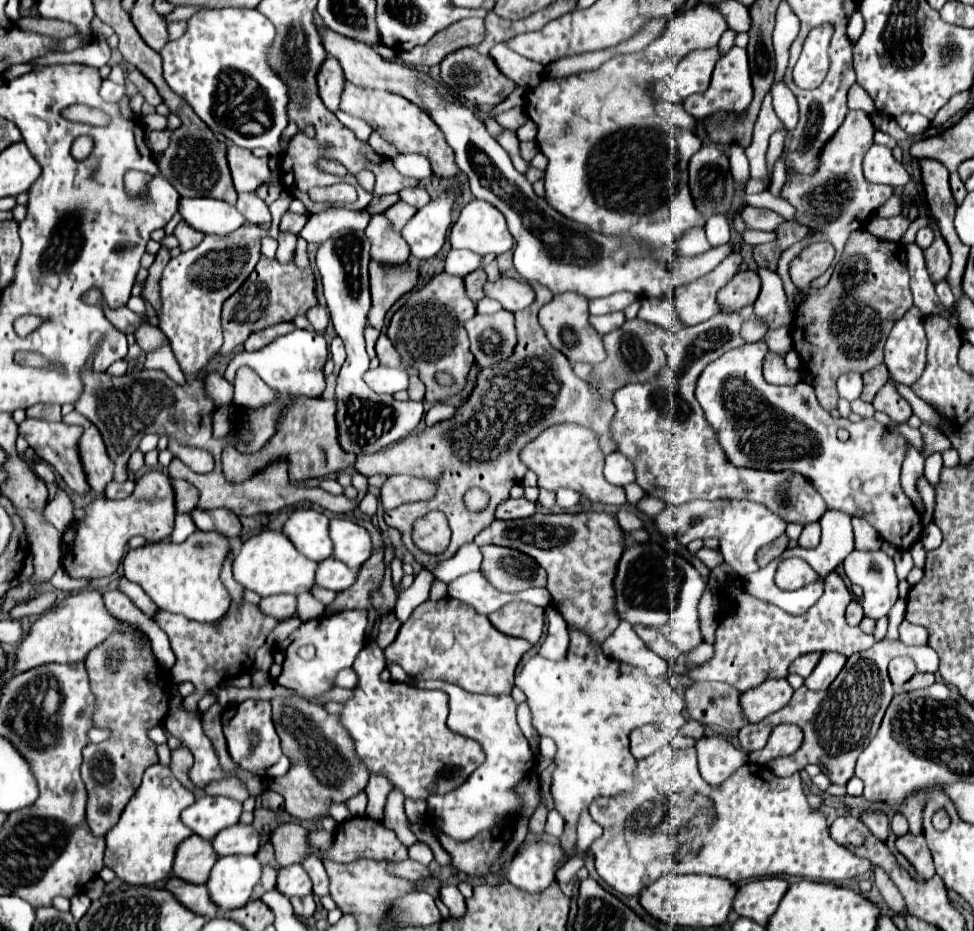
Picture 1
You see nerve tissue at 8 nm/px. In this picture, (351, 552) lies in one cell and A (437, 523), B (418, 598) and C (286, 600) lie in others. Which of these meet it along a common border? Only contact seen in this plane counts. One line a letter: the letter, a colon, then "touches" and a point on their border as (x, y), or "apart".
A: apart
B: apart
C: apart

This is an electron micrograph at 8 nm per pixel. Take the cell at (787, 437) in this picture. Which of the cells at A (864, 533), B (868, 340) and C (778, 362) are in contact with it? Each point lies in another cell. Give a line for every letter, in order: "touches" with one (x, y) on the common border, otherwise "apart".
A: touches (874, 529)
B: touches (823, 407)
C: touches (769, 381)

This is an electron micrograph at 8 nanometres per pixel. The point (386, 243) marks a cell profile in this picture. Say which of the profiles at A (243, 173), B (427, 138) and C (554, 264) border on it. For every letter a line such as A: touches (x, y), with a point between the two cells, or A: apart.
A: apart
B: apart
C: apart

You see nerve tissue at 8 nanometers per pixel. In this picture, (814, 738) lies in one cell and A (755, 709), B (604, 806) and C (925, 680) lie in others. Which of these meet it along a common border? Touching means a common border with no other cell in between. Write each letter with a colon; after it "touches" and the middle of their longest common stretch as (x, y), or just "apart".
A: touches (774, 712)
B: touches (780, 775)
C: touches (927, 672)

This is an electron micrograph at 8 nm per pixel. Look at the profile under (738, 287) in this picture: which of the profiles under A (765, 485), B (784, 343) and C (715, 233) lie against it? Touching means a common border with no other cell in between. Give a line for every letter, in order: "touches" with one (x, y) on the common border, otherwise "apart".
A: touches (730, 312)
B: apart
C: apart

